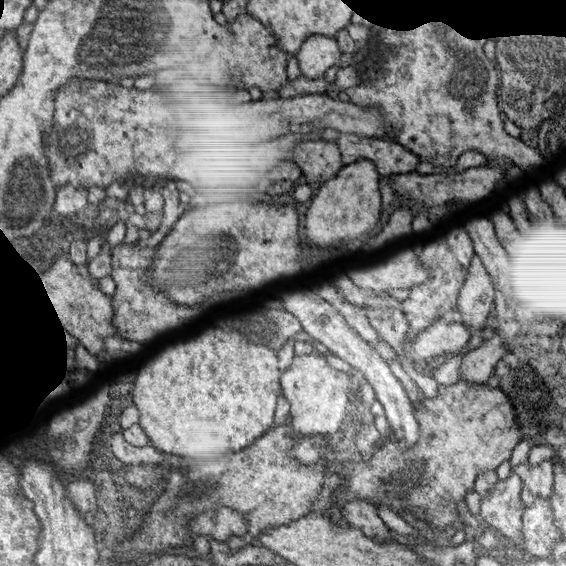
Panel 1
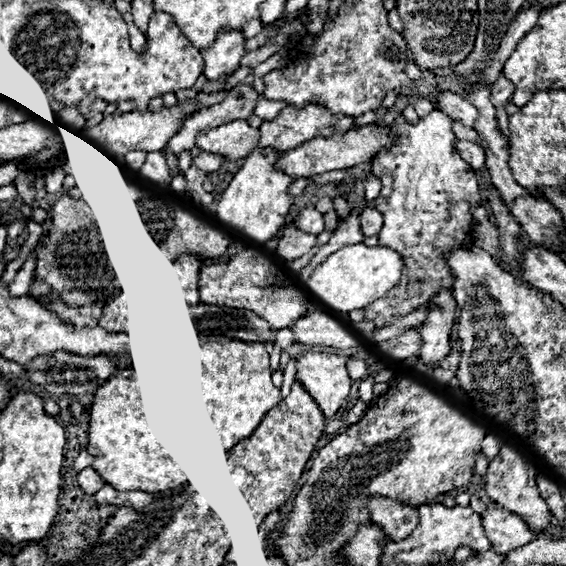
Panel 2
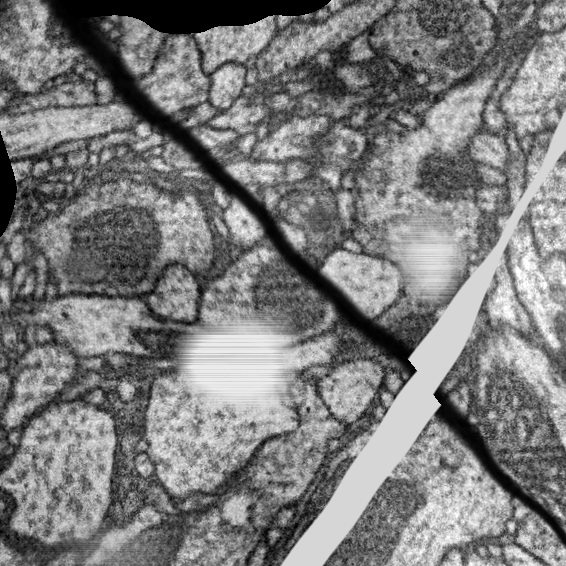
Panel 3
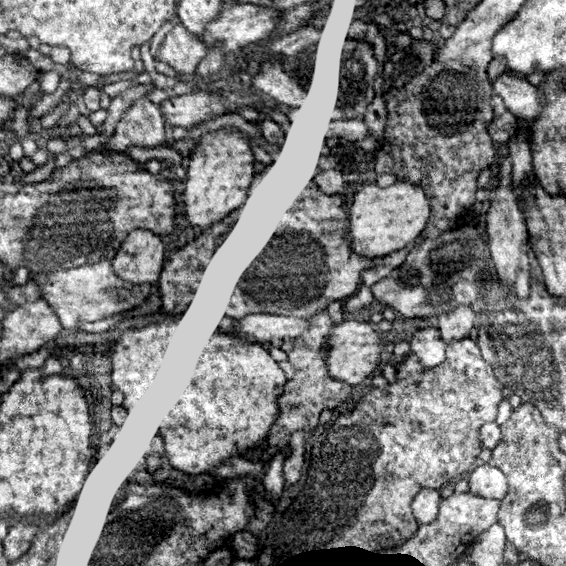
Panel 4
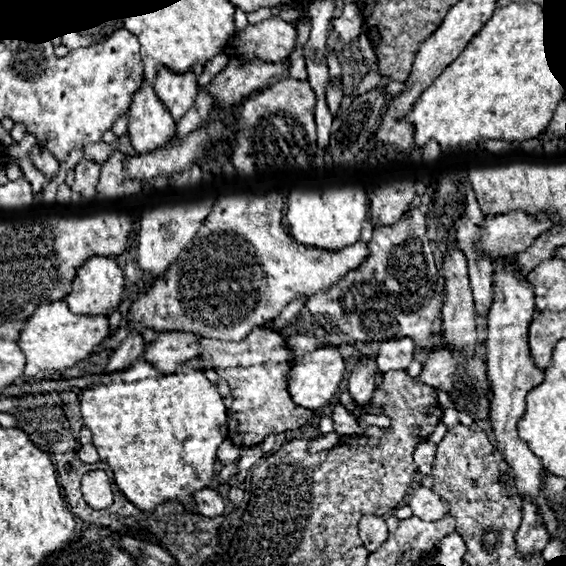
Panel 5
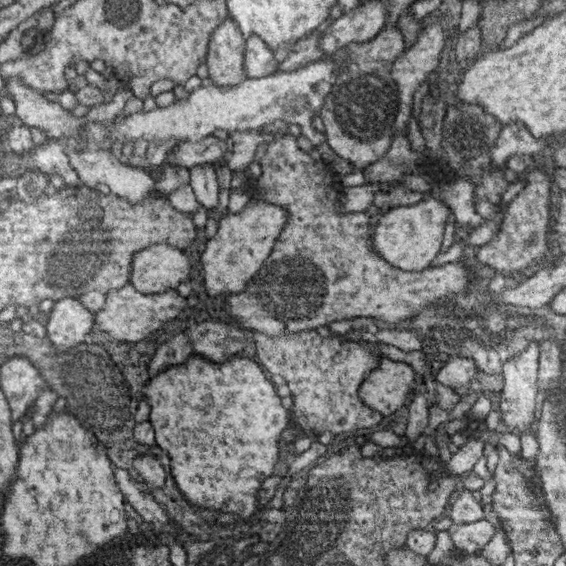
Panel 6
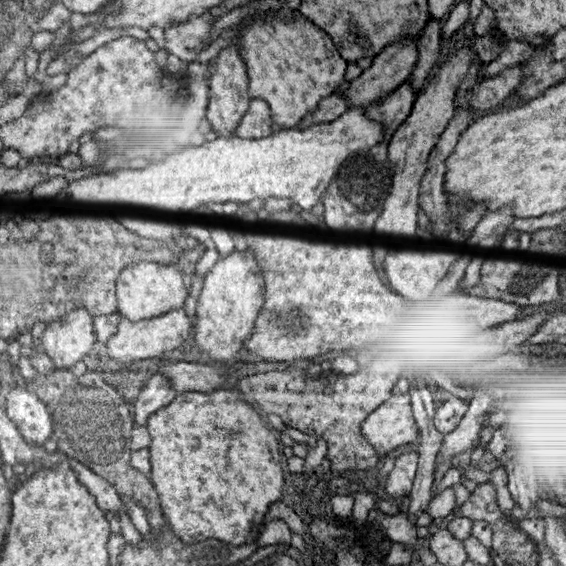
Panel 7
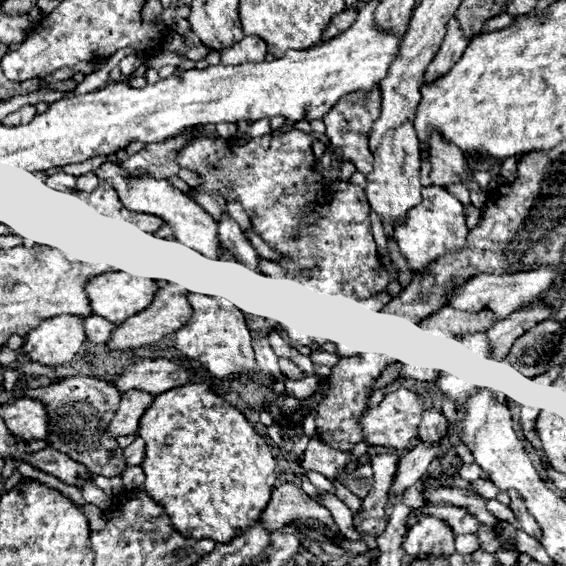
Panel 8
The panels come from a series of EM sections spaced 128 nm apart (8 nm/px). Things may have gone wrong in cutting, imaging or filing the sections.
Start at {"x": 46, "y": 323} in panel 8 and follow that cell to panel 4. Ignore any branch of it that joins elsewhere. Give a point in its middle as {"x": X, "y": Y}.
{"x": 25, "y": 330}

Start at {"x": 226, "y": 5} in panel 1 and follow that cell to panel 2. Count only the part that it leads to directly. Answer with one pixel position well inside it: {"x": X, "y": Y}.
{"x": 142, "y": 7}

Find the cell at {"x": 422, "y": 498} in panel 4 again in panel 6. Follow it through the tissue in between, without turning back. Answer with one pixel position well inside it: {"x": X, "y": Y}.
{"x": 422, "y": 542}

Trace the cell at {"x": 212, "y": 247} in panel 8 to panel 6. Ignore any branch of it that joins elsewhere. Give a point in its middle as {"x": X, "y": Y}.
{"x": 97, "y": 165}

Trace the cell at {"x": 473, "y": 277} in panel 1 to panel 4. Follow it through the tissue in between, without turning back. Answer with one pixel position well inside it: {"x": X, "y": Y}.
{"x": 455, "y": 327}

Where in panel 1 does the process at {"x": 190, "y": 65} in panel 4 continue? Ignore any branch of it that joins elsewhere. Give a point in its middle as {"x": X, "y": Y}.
{"x": 318, "y": 161}

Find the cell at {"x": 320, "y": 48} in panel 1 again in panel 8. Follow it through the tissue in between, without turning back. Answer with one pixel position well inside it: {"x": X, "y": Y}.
{"x": 253, "y": 50}

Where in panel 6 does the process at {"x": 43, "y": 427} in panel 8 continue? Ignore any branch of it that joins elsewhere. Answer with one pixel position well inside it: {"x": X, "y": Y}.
{"x": 21, "y": 383}

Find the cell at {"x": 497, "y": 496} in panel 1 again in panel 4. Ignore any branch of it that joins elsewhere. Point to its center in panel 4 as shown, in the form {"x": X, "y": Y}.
{"x": 536, "y": 516}

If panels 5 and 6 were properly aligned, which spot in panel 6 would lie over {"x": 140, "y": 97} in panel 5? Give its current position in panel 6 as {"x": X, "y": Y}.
{"x": 227, "y": 54}

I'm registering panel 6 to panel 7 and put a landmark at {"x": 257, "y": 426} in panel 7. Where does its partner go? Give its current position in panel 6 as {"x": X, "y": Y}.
{"x": 263, "y": 392}

